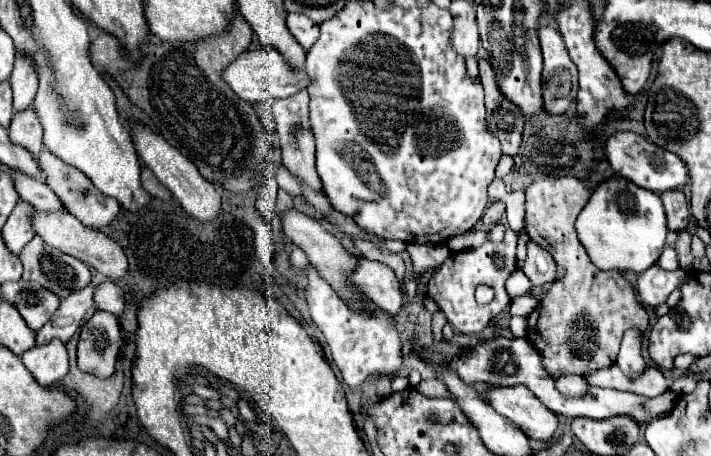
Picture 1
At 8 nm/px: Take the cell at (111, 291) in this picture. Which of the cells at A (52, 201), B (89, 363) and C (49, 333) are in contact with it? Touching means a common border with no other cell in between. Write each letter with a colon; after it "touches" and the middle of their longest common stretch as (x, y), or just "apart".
A: apart
B: touches (108, 312)
C: touches (93, 293)

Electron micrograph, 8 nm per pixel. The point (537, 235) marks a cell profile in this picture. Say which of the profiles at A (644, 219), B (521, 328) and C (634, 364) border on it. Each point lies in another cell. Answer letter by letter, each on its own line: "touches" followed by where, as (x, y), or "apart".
A: touches (583, 244)
B: touches (527, 326)
C: touches (622, 338)

